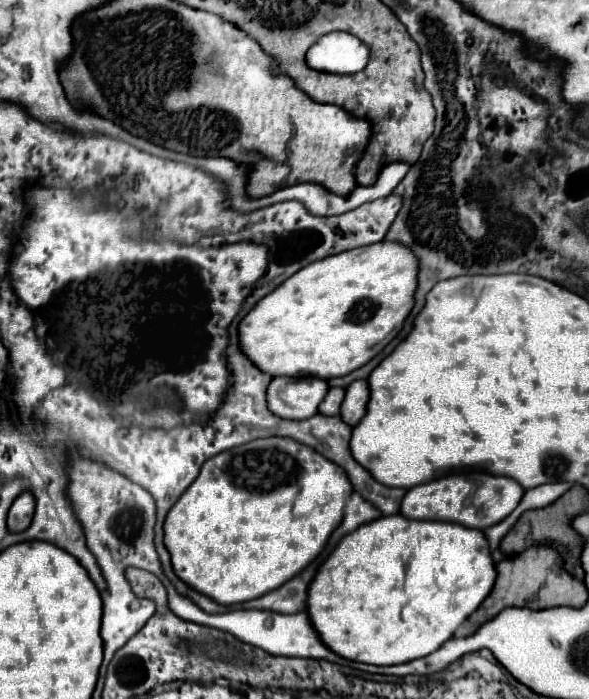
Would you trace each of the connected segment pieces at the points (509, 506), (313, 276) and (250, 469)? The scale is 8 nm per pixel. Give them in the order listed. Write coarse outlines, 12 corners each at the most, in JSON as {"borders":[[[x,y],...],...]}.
{"borders":[[[483,471],[409,489],[407,519],[487,529],[511,515],[523,487]],[[417,255],[319,259],[239,323],[269,375],[343,377],[415,307]],[[313,447],[203,463],[165,519],[175,573],[225,605],[297,577],[353,485]]]}

